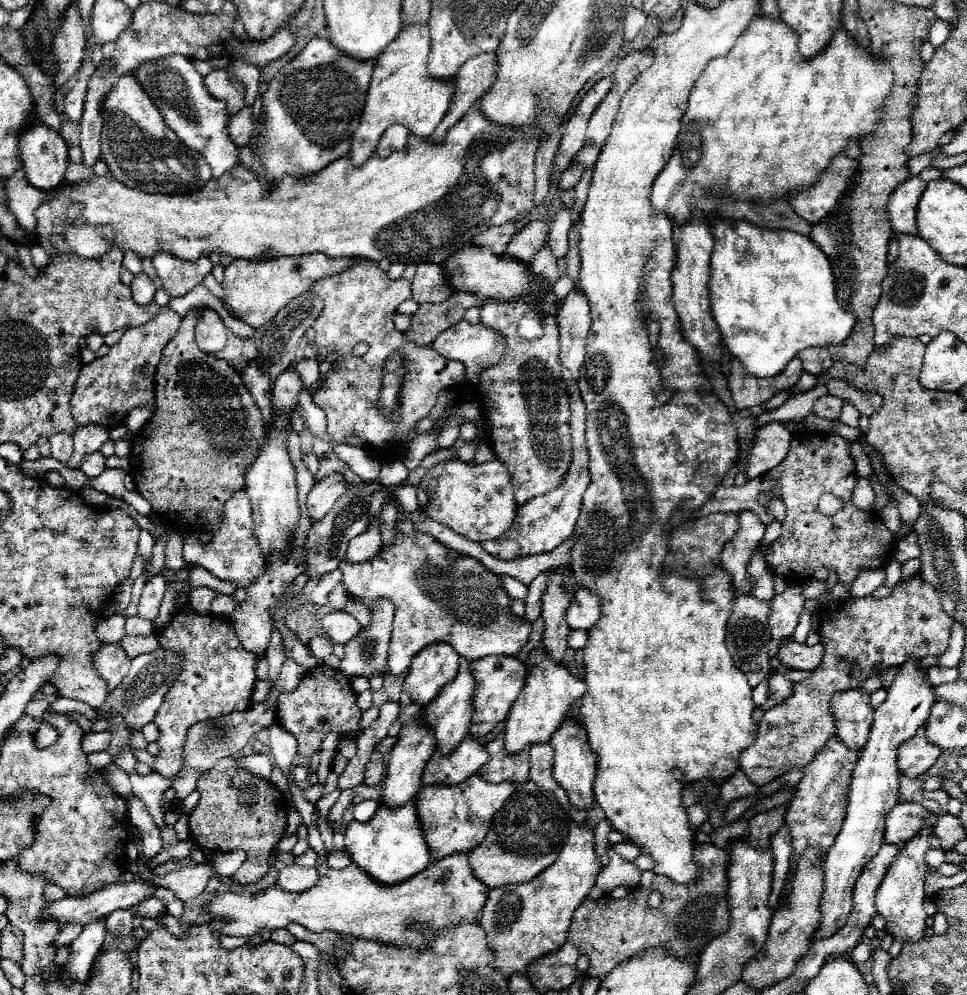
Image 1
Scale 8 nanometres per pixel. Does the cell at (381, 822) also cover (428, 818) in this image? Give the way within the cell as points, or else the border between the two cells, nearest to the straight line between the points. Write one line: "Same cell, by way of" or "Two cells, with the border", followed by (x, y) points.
Two cells, with the border (414, 801), (419, 824), (421, 824), (425, 842), (427, 842), (429, 847), (430, 861)

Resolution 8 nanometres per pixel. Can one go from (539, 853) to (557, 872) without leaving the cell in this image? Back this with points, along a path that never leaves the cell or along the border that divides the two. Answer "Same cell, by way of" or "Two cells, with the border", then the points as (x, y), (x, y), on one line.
Two cells, with the border (497, 888), (530, 882), (533, 878), (538, 877), (539, 874), (542, 874), (543, 870), (549, 868), (559, 857), (563, 846), (566, 845), (571, 822)

